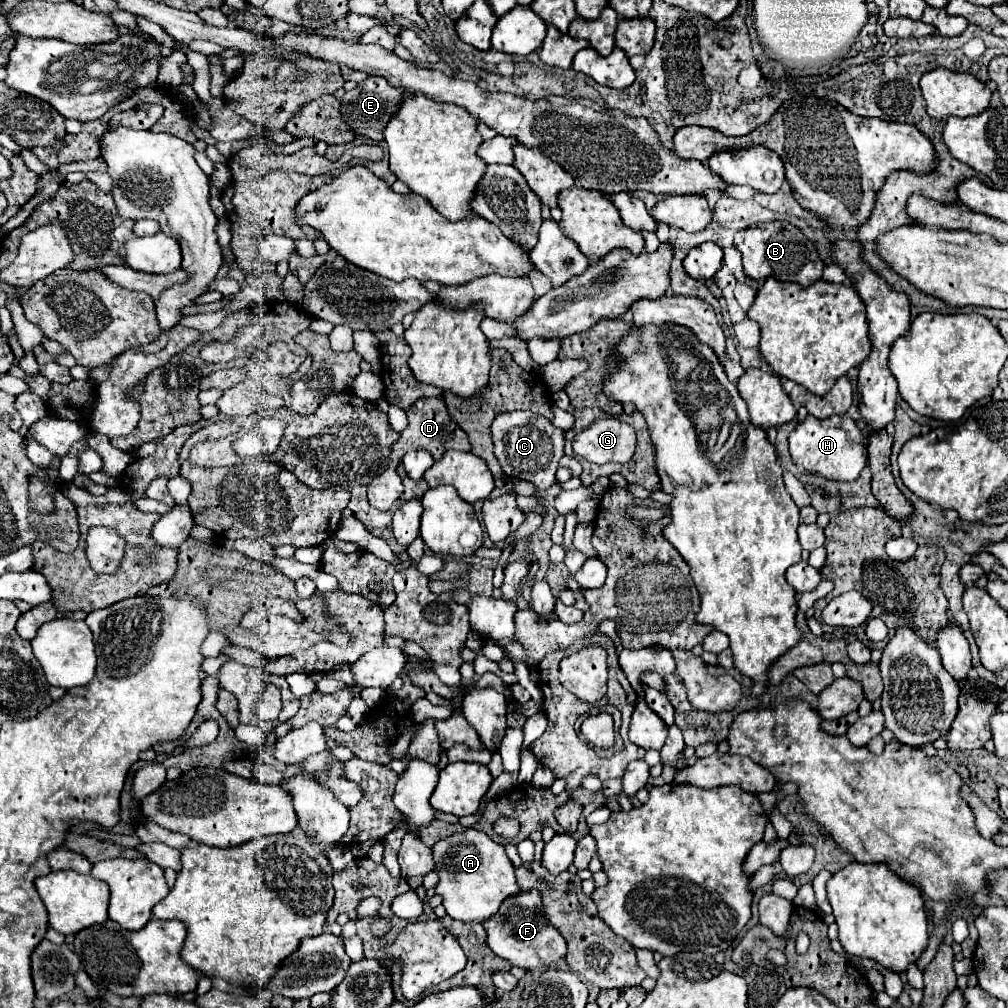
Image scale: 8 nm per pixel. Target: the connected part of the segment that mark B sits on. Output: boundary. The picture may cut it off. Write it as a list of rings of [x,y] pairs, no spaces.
[[[767,222],[761,226],[745,228],[735,234],[735,248],[743,254],[743,268],[745,274],[753,280],[765,280],[769,276],[785,282],[795,282],[801,288],[809,286],[811,282],[821,280],[823,274],[823,260],[817,254],[813,242],[809,242],[801,230],[791,226],[789,222]]]

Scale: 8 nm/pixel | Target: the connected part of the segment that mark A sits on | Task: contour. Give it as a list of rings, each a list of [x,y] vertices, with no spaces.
[[[469,828],[461,834],[453,834],[439,840],[433,846],[435,872],[439,874],[437,894],[443,896],[447,916],[461,922],[483,922],[491,918],[503,900],[521,894],[515,882],[515,868],[507,858],[501,844],[493,842],[483,830]]]

